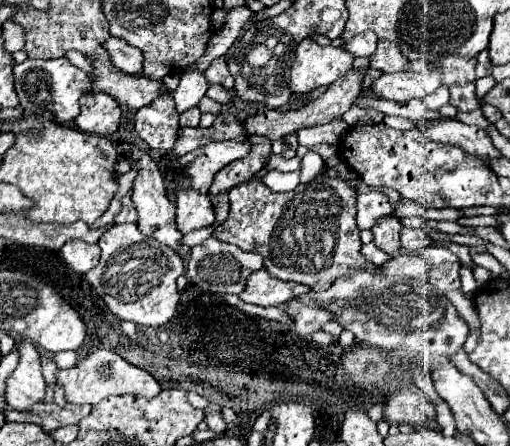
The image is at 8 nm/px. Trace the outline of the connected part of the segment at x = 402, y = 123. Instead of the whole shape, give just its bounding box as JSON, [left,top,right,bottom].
[384,117,416,129]

